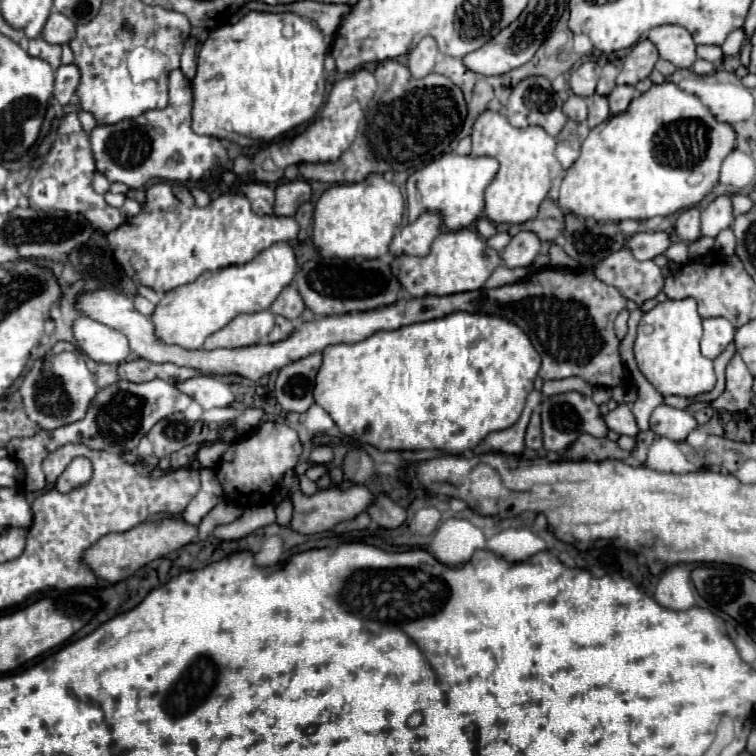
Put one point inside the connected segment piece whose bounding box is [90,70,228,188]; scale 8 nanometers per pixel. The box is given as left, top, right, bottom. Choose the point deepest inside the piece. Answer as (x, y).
(160, 144)

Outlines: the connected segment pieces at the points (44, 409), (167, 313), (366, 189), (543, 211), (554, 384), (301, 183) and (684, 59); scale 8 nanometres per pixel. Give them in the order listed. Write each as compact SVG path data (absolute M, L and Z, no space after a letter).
M56 342L50 352L54 354L50 354L46 362L34 362L20 386L24 410L28 418L36 422L42 430L54 430L80 420L100 390L96 384L96 376L86 368L84 356L78 352L74 344Z
M272 244L266 252L260 252L252 262L242 266L228 266L216 272L204 272L196 282L174 288L162 296L156 304L154 314L154 332L164 344L178 344L186 350L202 348L204 340L224 328L234 316L250 314L270 308L276 296L294 280L298 270L296 256L290 244Z
M370 174L366 180L356 184L338 184L326 190L314 208L314 222L312 222L312 242L324 258L338 256L338 258L380 258L388 252L392 236L402 222L404 214L404 198L396 184L388 182L382 174Z
M544 200L542 208L538 210L538 216L534 220L528 220L526 224L510 226L508 234L516 236L522 230L534 232L542 242L552 242L552 240L560 238L564 232L564 212L552 200Z
M566 378L566 380L546 380L544 386L542 386L542 394L548 398L548 396L554 396L554 394L564 394L564 392L580 392L580 394L586 394L586 396L592 396L592 390L594 386L592 384L586 384L582 378Z
M292 180L282 182L276 186L276 200L274 200L274 214L276 216L294 216L302 202L312 198L312 186L306 180Z
M656 26L648 32L648 40L656 44L660 58L678 68L692 68L696 62L696 44L682 26Z

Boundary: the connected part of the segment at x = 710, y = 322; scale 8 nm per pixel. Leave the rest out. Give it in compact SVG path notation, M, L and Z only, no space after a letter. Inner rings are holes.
M708 318L702 322L704 334L700 340L702 354L706 358L716 358L734 338L734 326L726 318Z

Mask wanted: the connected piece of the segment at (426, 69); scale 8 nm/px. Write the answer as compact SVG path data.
M426 36L408 54L408 70L412 72L414 78L422 78L434 70L438 60L440 60L440 50L436 46L436 40L432 36Z

